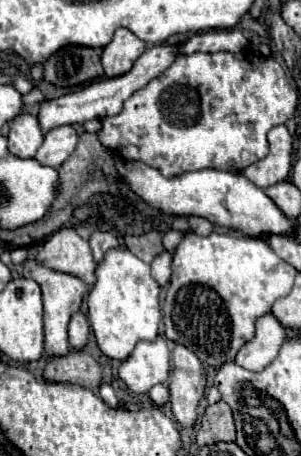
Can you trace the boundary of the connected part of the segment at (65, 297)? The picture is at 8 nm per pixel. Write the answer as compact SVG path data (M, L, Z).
M27 260L23 264L23 276L35 280L43 290L43 306L45 306L43 330L45 330L45 356L47 356L47 360L49 360L49 356L65 356L65 352L71 350L69 340L67 340L67 324L69 324L73 312L79 312L79 308L81 308L83 294L87 292L87 284L75 276L39 266L35 260Z

